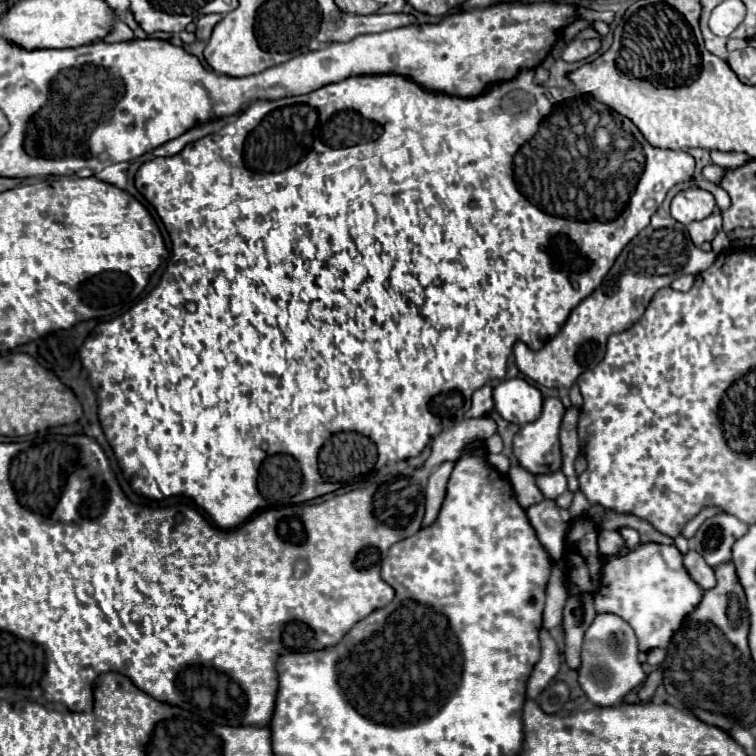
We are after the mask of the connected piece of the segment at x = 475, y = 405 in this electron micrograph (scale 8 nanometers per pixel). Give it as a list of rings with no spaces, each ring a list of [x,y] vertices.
[[[486,384],[473,393],[471,409],[465,413],[466,418],[479,418],[492,411],[494,407],[492,390],[493,388]]]

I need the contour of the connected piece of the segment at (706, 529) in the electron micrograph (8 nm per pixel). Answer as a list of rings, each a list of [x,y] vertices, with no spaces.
[[[717,514],[701,524],[691,540],[691,548],[697,550],[709,566],[717,568],[717,564],[731,562],[731,548],[747,530],[749,526],[739,518],[731,514]]]

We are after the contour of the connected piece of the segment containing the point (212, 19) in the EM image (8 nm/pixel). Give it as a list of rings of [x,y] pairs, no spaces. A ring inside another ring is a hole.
[[[207,14],[207,16],[201,16],[197,20],[197,30],[195,30],[195,38],[201,40],[201,42],[207,42],[215,24],[221,20],[221,14]]]

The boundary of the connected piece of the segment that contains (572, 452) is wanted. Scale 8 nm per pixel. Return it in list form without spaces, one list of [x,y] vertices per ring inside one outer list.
[[[569,408],[565,412],[563,424],[561,424],[561,454],[563,454],[561,471],[567,476],[569,490],[573,490],[573,492],[579,490],[577,474],[573,470],[575,456],[579,454],[581,447],[579,438],[577,438],[577,416],[579,416],[579,410],[577,408]]]

